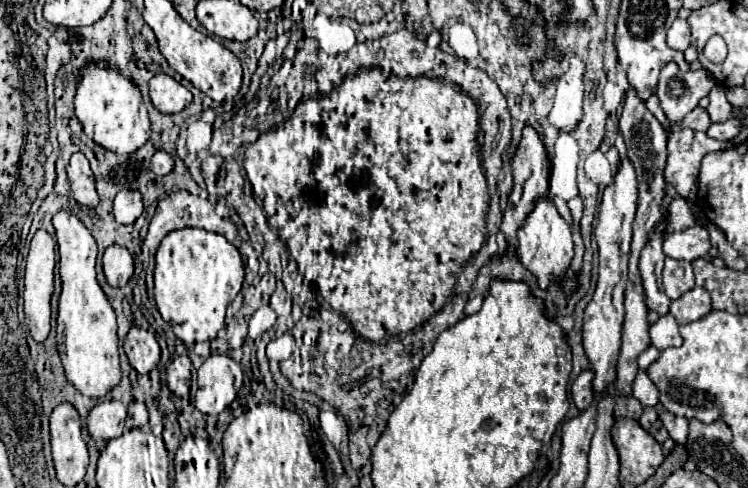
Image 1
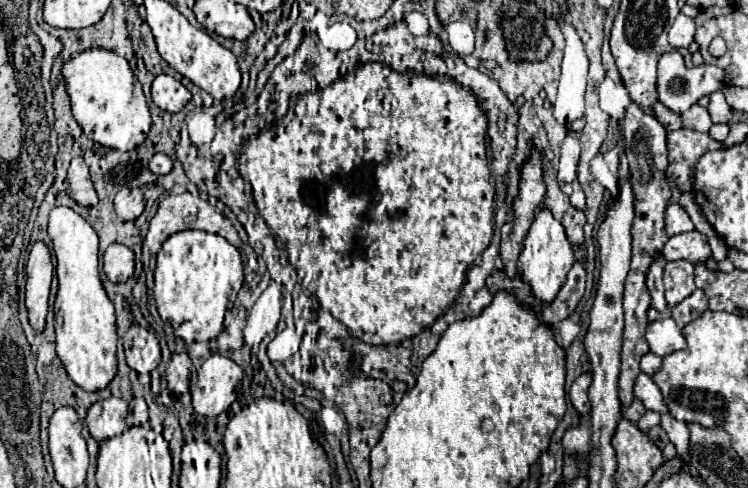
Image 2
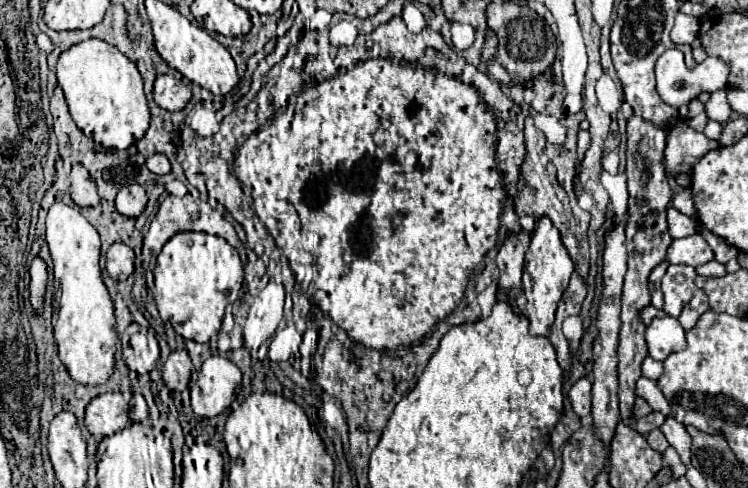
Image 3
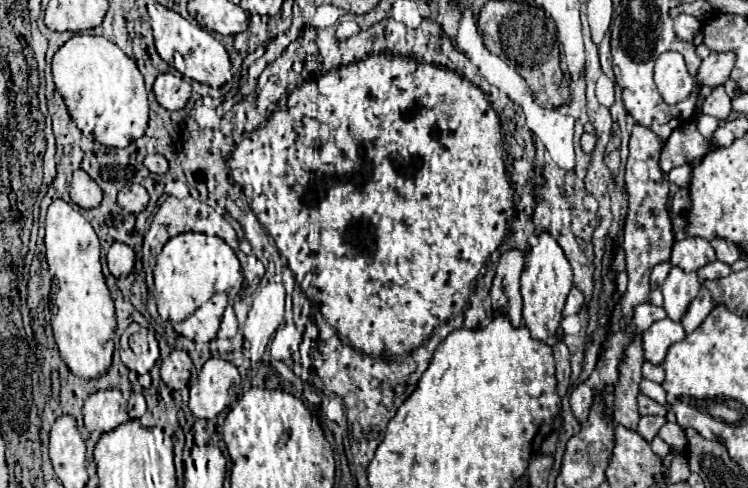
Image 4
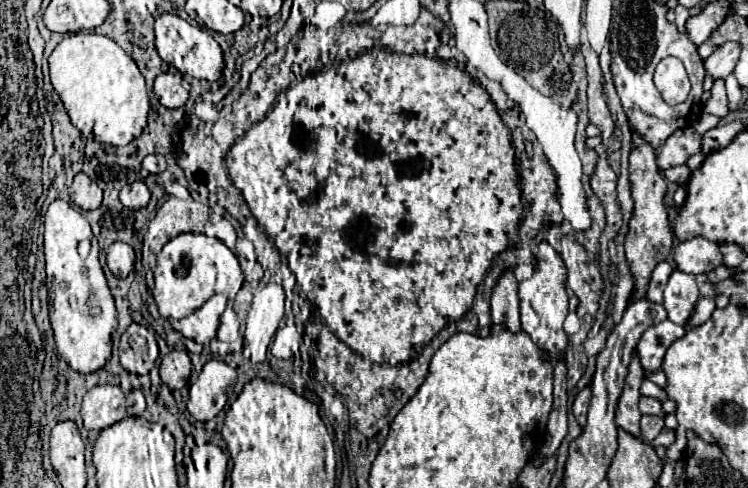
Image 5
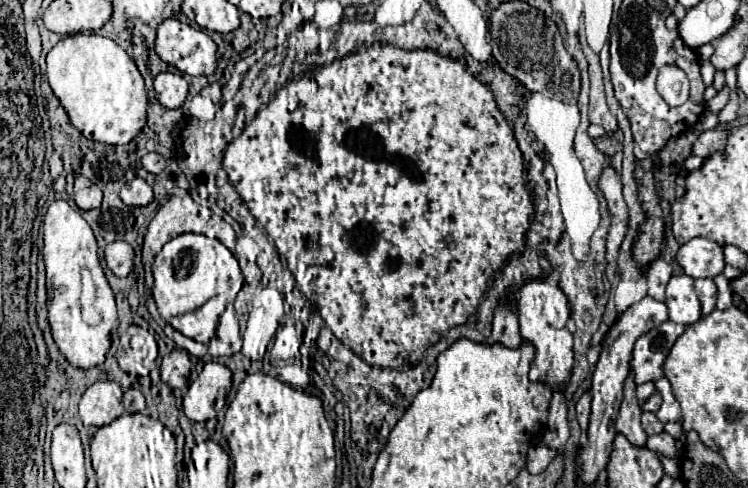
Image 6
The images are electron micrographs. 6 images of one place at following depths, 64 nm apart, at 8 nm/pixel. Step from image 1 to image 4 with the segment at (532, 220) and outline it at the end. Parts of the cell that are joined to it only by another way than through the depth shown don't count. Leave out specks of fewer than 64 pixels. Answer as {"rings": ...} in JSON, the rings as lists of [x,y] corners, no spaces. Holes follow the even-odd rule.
{"rings":[[[550,234],[538,236],[538,244],[534,248],[530,248],[530,252],[526,254],[526,260],[528,260],[528,270],[520,278],[520,292],[522,292],[522,300],[524,300],[522,320],[534,340],[554,346],[560,342],[558,328],[560,328],[562,310],[564,310],[568,292],[572,288],[572,268],[566,260],[562,248],[556,244],[556,240]]]}

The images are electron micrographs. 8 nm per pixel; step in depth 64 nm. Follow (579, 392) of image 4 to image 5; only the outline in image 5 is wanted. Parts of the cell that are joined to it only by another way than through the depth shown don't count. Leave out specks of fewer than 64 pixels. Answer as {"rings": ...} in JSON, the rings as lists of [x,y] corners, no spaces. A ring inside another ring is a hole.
{"rings":[[[584,388],[584,390],[580,390],[580,392],[578,392],[578,396],[576,396],[576,400],[574,400],[572,412],[574,412],[574,416],[576,416],[576,420],[578,420],[578,424],[580,424],[580,426],[584,426],[584,424],[586,424],[586,414],[588,414],[590,398],[592,398],[590,388]]]}

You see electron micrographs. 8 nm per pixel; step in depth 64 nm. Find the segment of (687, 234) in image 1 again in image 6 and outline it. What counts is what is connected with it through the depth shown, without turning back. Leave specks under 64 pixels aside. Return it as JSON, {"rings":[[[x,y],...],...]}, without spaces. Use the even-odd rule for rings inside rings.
{"rings":[[[694,238],[680,246],[676,254],[678,264],[690,278],[716,278],[724,272],[724,252],[708,238]]]}

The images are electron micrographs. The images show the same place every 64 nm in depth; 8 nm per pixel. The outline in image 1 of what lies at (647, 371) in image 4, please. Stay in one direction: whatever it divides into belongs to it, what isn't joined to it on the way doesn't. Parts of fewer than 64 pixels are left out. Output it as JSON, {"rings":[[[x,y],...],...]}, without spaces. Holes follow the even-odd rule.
{"rings":[[[648,348],[648,350],[644,350],[640,356],[638,356],[638,366],[640,366],[640,370],[648,370],[648,366],[650,364],[654,364],[656,360],[658,360],[658,356],[660,356],[660,352],[656,352],[656,348]]]}

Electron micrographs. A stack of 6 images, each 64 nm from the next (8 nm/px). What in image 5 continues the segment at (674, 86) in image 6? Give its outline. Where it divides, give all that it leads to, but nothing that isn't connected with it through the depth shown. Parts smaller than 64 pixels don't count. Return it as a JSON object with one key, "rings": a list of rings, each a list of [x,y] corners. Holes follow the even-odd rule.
{"rings":[[[672,56],[670,58],[664,58],[656,66],[654,84],[660,90],[664,102],[668,102],[670,106],[682,104],[688,98],[688,92],[690,92],[688,74],[686,74],[684,66],[680,64],[680,60],[676,60]]]}

